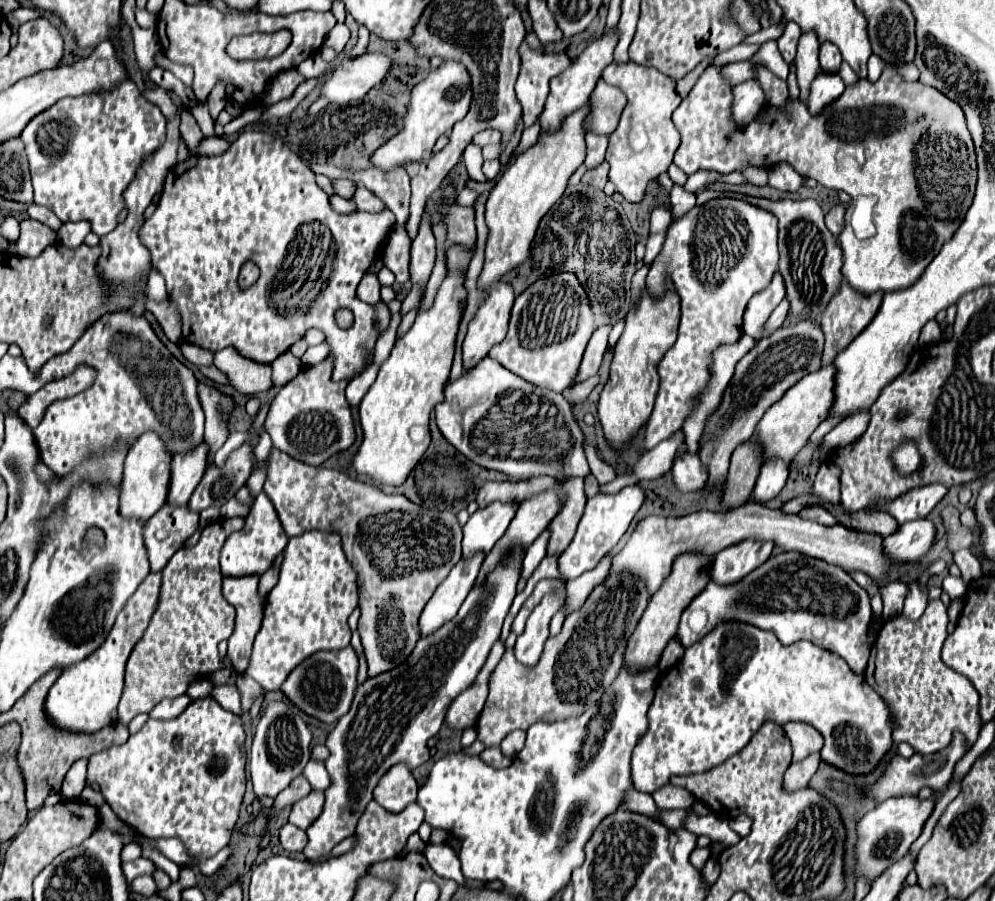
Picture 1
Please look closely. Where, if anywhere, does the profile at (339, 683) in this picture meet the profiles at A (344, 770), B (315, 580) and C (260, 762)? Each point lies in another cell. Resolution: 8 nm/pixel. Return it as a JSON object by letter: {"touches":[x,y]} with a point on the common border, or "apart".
{"A":{"touches":[349,707]},"B":{"touches":[307,657]},"C":{"touches":[293,703]}}

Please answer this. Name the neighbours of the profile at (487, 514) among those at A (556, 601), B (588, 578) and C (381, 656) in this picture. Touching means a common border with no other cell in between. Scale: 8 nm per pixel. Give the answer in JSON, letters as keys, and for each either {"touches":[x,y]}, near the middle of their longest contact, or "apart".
{"A":"apart","B":"apart","C":{"touches":[461,542]}}

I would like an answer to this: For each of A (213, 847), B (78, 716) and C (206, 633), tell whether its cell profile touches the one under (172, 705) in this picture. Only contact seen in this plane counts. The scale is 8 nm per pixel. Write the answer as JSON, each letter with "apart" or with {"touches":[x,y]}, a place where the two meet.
{"A":{"touches":[172,718]},"B":"apart","C":{"touches":[165,699]}}

